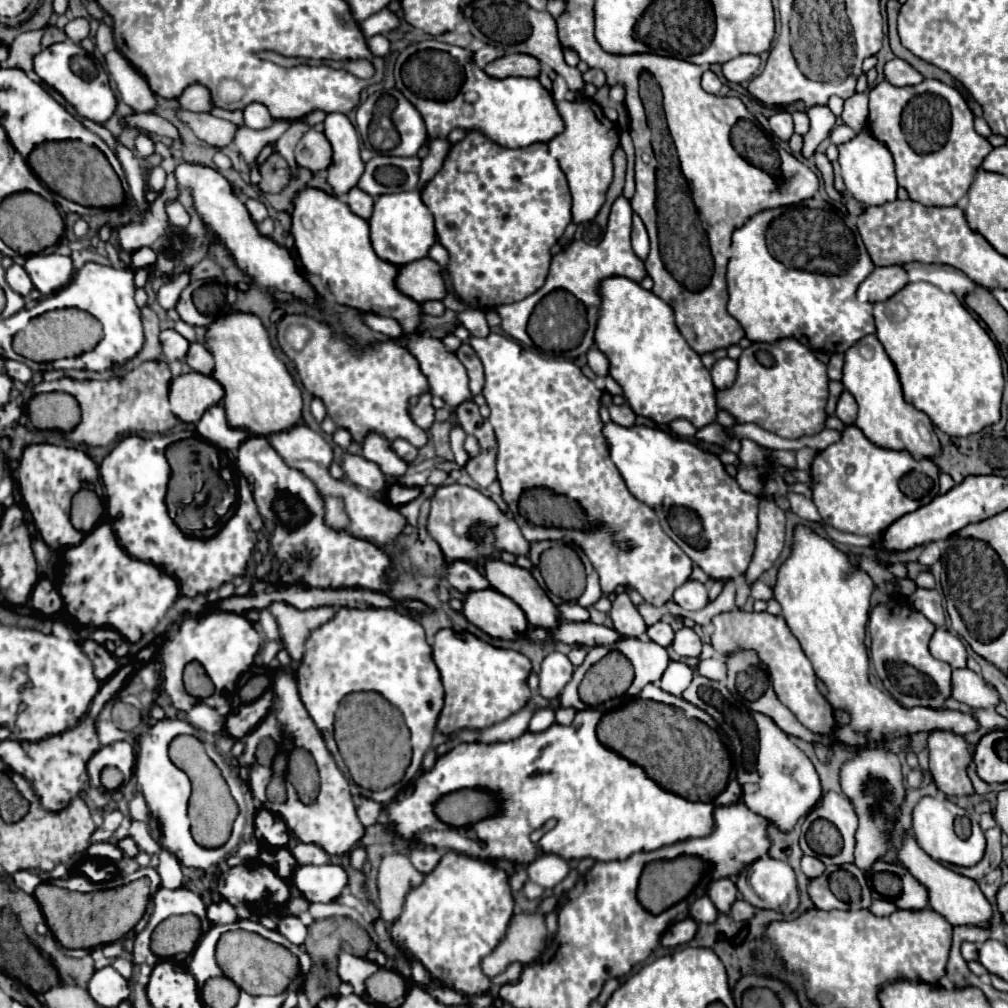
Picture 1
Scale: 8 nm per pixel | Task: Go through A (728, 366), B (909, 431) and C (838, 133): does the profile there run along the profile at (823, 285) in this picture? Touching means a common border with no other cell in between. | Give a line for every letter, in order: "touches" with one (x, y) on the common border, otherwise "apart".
A: apart
B: touches (858, 340)
C: apart

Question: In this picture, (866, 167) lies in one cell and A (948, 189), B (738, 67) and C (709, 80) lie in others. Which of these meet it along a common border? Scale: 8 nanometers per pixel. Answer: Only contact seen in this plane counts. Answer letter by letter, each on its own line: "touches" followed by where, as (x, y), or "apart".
A: touches (894, 164)
B: apart
C: apart

